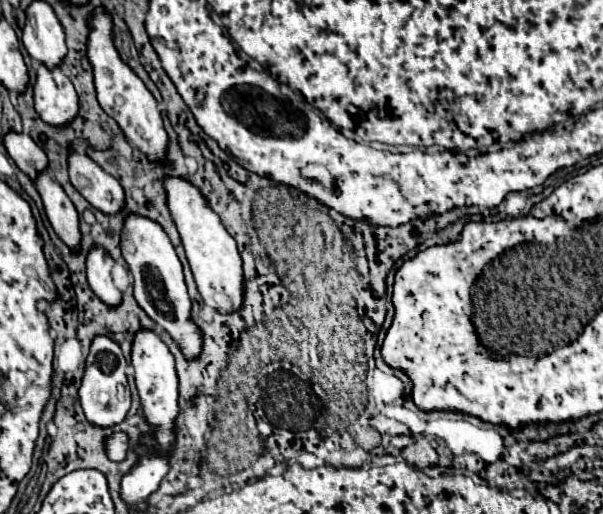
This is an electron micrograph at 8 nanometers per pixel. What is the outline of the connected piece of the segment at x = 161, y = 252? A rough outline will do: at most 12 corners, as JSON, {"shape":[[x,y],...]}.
{"shape":[[130,213],[120,249],[138,305],[202,351],[182,263],[160,223]]}

